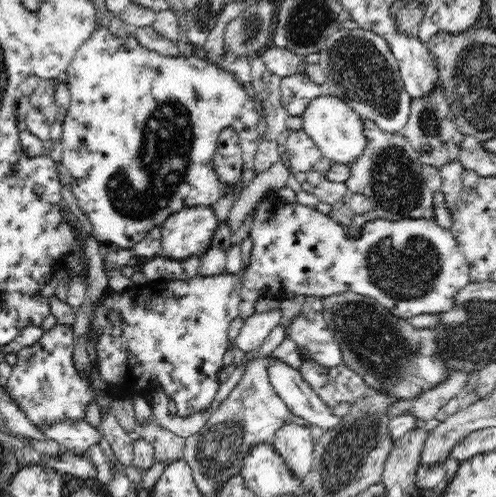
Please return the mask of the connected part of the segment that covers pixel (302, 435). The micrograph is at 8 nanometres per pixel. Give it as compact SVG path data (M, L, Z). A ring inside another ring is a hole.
M286 421L270 443L286 459L290 471L302 478L308 476L313 463L315 440L312 440L310 429L311 426Z

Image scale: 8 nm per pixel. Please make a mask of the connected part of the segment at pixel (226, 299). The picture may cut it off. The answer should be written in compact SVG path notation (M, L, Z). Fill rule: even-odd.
M224 274L219 276L198 276L191 280L182 281L149 281L144 285L133 286L129 290L124 292L106 290L101 300L95 304L95 318L96 321L90 326L90 331L96 335L96 351L98 351L98 366L101 376L105 379L105 382L109 384L108 392L110 392L113 398L129 398L132 393L143 394L150 392L153 388L162 388L166 391L168 399L174 400L176 403L176 416L180 418L186 418L204 411L211 406L217 391L219 390L220 383L216 381L216 374L220 368L224 368L222 363L222 356L226 352L226 348L231 346L231 342L228 341L228 326L230 323L239 316L239 303L241 302L240 291L243 286L240 282L240 278L236 275Z

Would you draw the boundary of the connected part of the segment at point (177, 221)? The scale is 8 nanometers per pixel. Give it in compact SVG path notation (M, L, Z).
M211 205L188 207L171 214L159 227L159 256L184 261L206 253L218 226L219 221Z

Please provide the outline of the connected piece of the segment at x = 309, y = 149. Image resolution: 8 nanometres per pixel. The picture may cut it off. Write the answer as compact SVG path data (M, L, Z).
M302 129L290 132L284 148L285 156L294 173L306 172L322 156L313 139Z

